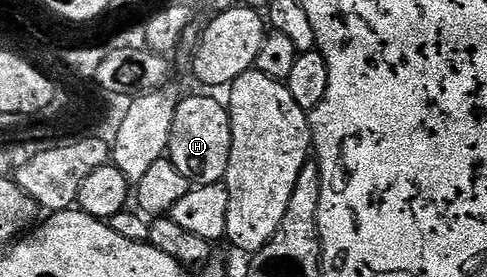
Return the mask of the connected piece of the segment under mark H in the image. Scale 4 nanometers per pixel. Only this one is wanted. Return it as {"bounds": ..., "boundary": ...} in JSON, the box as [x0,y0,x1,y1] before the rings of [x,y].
{"bounds":[167,93,231,185],"boundary":[[[201,93],[205,95],[189,95],[184,100],[178,102],[175,109],[175,125],[171,125],[171,141],[167,158],[173,162],[175,169],[187,177],[190,184],[200,185],[203,183],[222,182],[227,173],[227,165],[231,161],[231,121],[229,120],[229,108],[224,102],[212,99],[212,94]]]}

